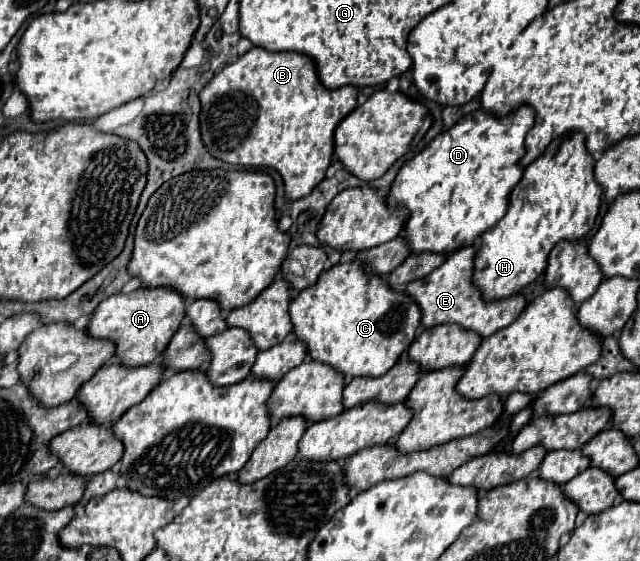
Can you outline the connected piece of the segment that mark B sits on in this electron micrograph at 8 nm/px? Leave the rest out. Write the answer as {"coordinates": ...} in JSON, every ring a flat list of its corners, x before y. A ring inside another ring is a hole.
{"coordinates":[[253,46,249,52,237,58,237,62,225,66,215,78,201,90,201,138,207,152,227,164,245,166,251,170,273,168,281,174,285,184,285,200,295,202,307,196,315,184,325,178,325,170,333,158,333,132,337,124,357,106,357,88,343,86,339,90,327,90,317,80,313,60,297,52,269,52]]}

